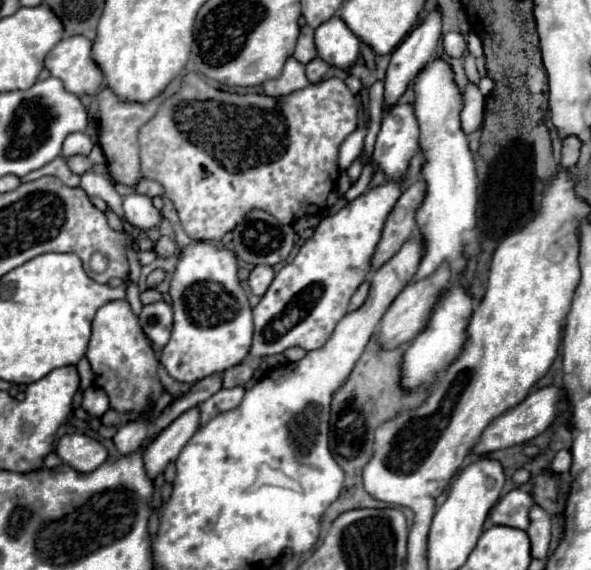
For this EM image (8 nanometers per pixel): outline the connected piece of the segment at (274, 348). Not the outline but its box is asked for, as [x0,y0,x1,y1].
[250,152,426,360]

